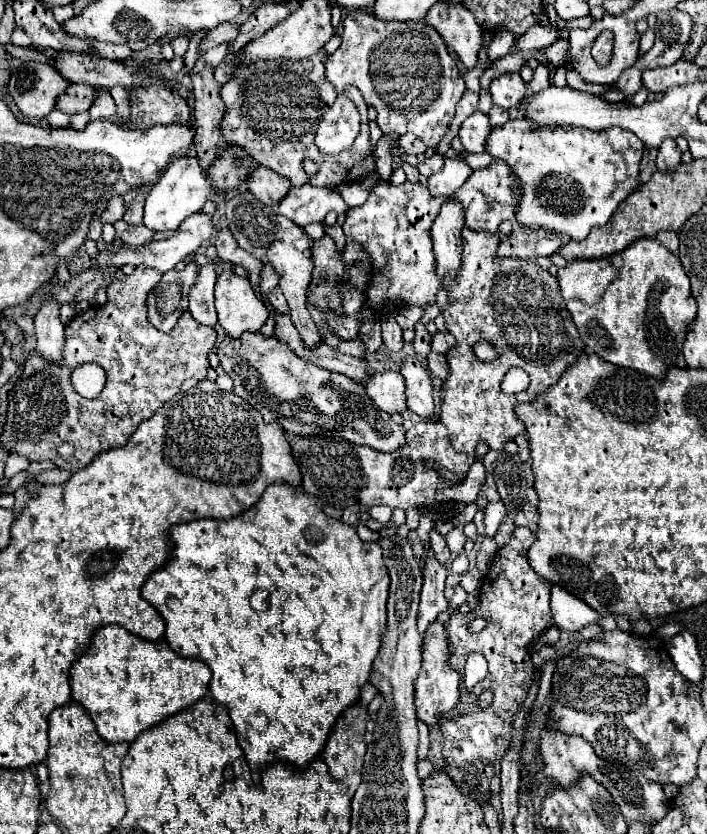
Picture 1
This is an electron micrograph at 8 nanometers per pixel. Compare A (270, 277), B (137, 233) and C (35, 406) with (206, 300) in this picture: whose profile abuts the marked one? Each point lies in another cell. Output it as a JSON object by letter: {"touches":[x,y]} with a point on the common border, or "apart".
{"A":"apart","B":"apart","C":{"touches":[199,321]}}

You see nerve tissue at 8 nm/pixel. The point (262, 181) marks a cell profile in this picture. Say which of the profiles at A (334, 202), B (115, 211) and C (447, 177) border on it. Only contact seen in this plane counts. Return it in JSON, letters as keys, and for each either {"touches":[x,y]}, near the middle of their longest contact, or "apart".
{"A":{"touches":[283,197]},"B":"apart","C":"apart"}

